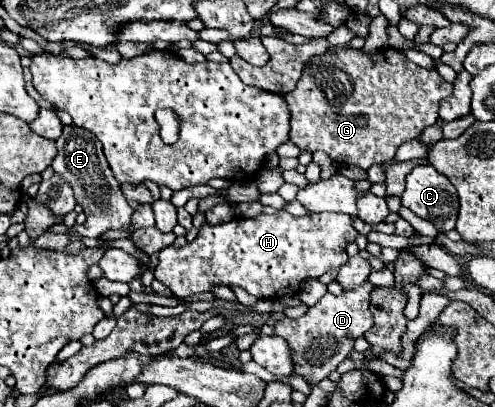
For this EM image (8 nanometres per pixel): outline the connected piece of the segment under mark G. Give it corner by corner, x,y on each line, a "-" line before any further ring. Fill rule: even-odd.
382,49
380,53
334,51
312,57
302,71
294,91
284,99
292,113
290,141
302,151
324,151
336,163
368,169
374,163
388,163
398,147
416,139
426,127
438,121
438,103
452,93
452,83
444,81
436,69
424,69
406,59
402,51

